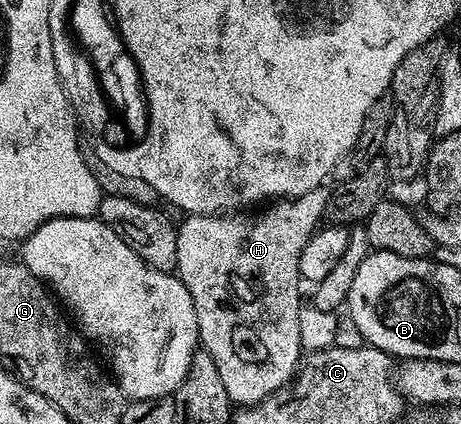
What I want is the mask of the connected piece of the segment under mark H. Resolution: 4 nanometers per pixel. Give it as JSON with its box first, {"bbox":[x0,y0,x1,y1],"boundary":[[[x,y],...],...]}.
{"bbox":[177,186,328,405],"boundary":[[[320,186],[294,198],[280,199],[264,207],[267,208],[264,212],[187,216],[184,224],[178,225],[177,275],[185,290],[189,290],[197,310],[202,351],[209,353],[213,362],[217,362],[221,386],[225,388],[225,394],[232,405],[256,404],[280,388],[286,388],[301,363],[301,250],[305,250],[305,242],[309,242],[324,219],[328,195],[328,189]]]}

